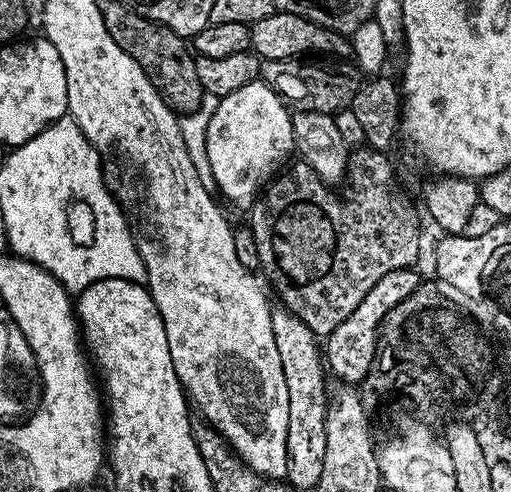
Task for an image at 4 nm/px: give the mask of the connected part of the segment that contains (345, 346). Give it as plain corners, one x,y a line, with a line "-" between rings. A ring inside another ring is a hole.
413,267
387,271
387,275
383,275
383,279
379,279
379,283
375,283
375,287
371,287
371,291
363,295
363,303
359,303
359,307
355,307
355,311
351,311
351,315
347,315
347,319
343,319
343,323
339,323
339,327
329,333
323,345
323,355
327,360
328,372
332,376
334,373
338,382
364,382
375,360
381,320
387,315
387,311
391,311
391,307
395,307
395,303
403,303
403,299
407,299
411,291
421,286
423,277
417,271

